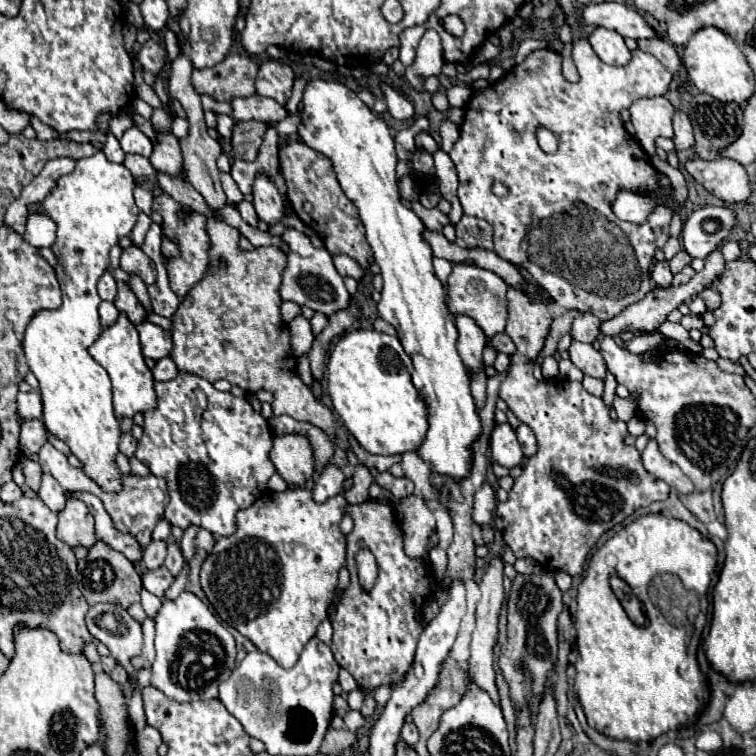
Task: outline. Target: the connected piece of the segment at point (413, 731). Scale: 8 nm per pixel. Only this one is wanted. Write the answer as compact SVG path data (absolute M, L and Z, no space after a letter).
M407 722L401 730L401 740L407 744L407 746L415 746L417 740L419 740L419 734L417 734L417 726L413 722Z

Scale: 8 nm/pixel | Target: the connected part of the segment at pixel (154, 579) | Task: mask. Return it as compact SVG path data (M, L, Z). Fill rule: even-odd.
M161 566L157 570L145 570L145 574L143 574L143 586L159 598L165 596L165 592L173 584L173 580L175 580L173 574L165 566Z

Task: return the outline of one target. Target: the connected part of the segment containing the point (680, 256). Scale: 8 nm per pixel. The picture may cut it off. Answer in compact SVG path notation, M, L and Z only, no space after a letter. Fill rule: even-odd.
M679 250L671 260L669 260L669 266L671 266L671 272L673 274L677 274L677 272L681 272L685 266L689 266L691 264L691 256L685 252L685 250Z

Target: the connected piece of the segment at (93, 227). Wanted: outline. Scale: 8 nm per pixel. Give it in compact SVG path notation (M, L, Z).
M99 150L97 154L77 160L75 170L71 174L65 174L57 180L57 190L53 190L41 204L43 212L51 216L57 222L57 242L51 248L59 260L59 266L55 268L57 280L61 284L63 294L63 306L59 310L41 310L33 316L25 330L23 350L27 358L27 366L39 380L39 390L43 398L43 422L51 436L63 440L71 454L79 458L83 464L83 472L97 482L105 492L119 492L123 486L123 474L117 466L117 454L119 454L119 440L121 440L121 426L119 418L115 416L113 402L111 402L111 380L101 364L93 360L93 356L87 352L87 348L99 338L101 324L99 324L99 294L97 294L97 282L107 270L109 264L109 250L123 238L129 236L133 226L137 224L137 216L141 210L135 204L133 198L135 180L131 172L123 164L113 164L105 158L105 154Z

